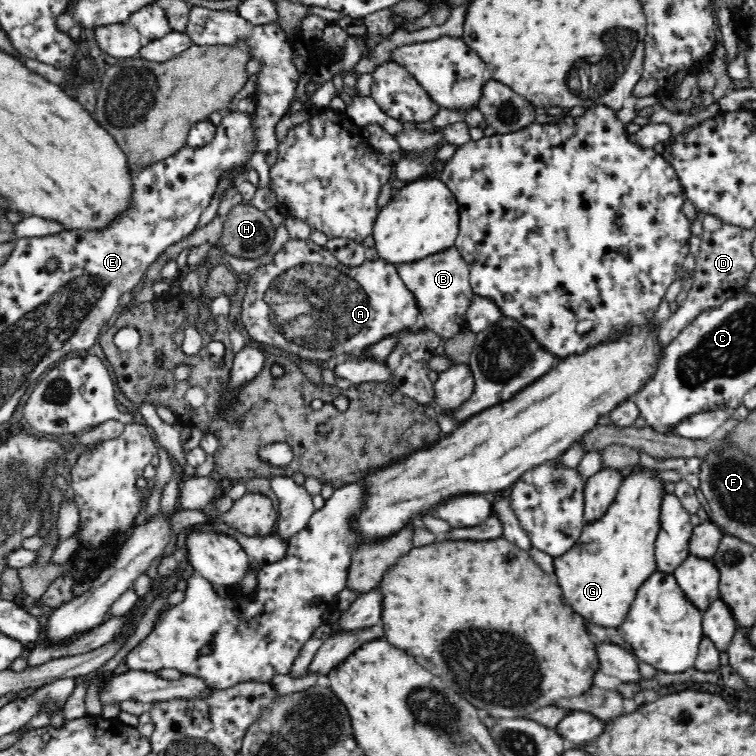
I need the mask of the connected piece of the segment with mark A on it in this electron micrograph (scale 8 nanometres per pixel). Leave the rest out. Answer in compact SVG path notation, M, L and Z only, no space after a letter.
M309 238L306 240L289 239L273 256L271 263L261 265L252 271L252 276L248 280L247 285L242 285L242 289L245 291L245 297L242 302L242 319L244 328L250 334L250 338L255 343L259 342L260 344L266 344L266 346L272 346L272 348L286 350L286 354L296 354L301 360L310 360L312 358L314 360L328 360L332 356L343 359L345 356L362 351L390 336L398 336L403 331L418 327L422 323L421 308L419 307L417 298L406 286L406 283L403 282L397 265L392 265L384 259L379 258L373 261L366 260L359 267L347 267L338 260L337 256L334 256L333 252L330 252L327 246L319 246Z

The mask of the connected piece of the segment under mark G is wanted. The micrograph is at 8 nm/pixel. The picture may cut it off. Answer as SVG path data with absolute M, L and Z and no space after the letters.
M632 475L623 479L614 504L606 514L592 524L586 524L582 536L566 555L554 559L556 575L562 589L564 602L588 623L600 628L616 628L620 631L634 610L638 593L650 578L658 572L655 562L655 541L658 532L658 508L662 481L654 475Z

